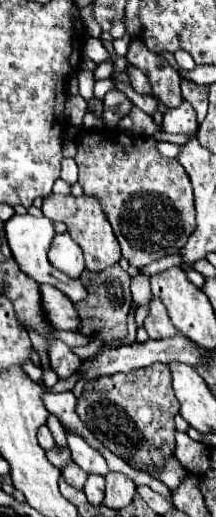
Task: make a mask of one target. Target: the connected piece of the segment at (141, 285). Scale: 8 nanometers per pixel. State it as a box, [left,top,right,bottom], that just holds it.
[132,272,152,306]

